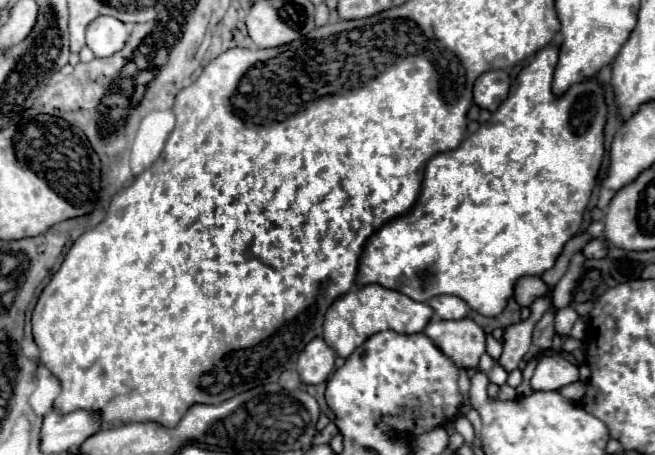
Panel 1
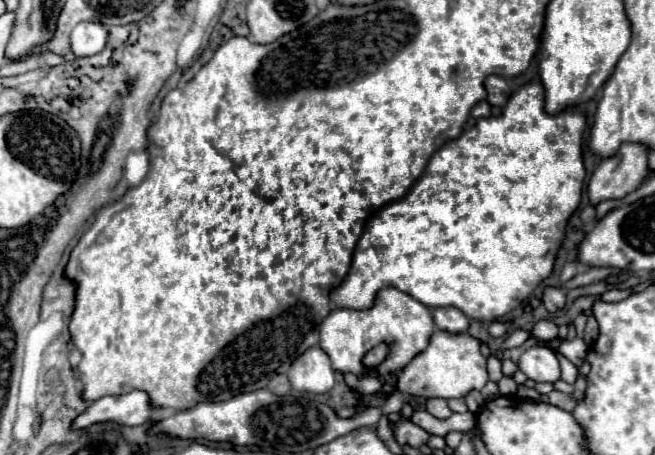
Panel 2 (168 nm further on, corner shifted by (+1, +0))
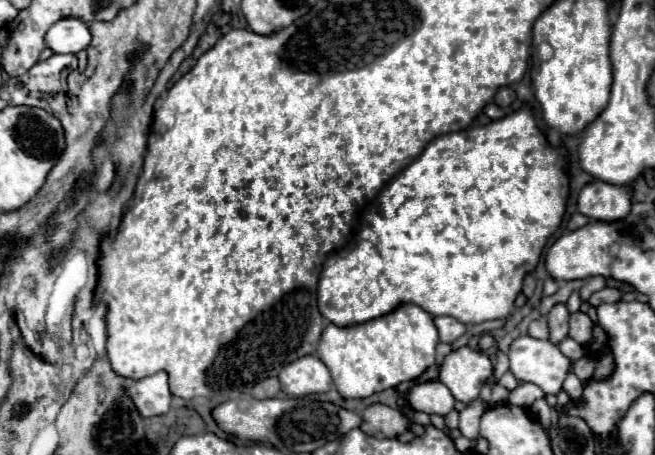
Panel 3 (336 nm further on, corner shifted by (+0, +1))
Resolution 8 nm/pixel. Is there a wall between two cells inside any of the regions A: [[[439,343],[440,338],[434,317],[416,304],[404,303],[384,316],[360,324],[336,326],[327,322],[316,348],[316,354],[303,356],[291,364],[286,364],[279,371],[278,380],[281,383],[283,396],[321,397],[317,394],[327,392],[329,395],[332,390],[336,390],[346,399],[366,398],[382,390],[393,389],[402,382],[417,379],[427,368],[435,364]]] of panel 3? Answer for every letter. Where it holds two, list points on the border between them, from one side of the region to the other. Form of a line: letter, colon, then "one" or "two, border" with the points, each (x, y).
A: two, border (316, 354), (330, 374), (334, 389)

